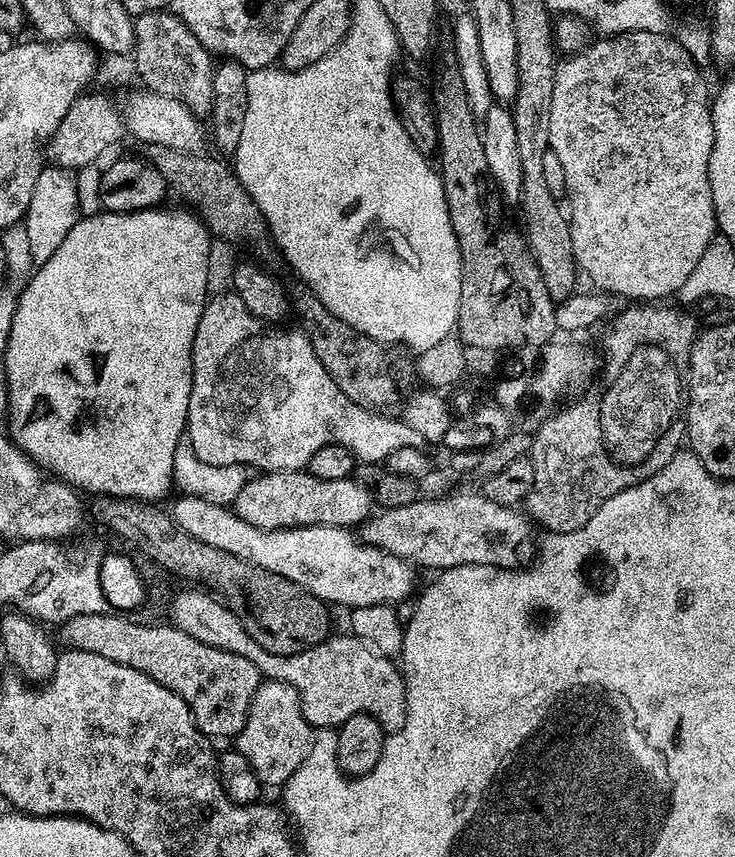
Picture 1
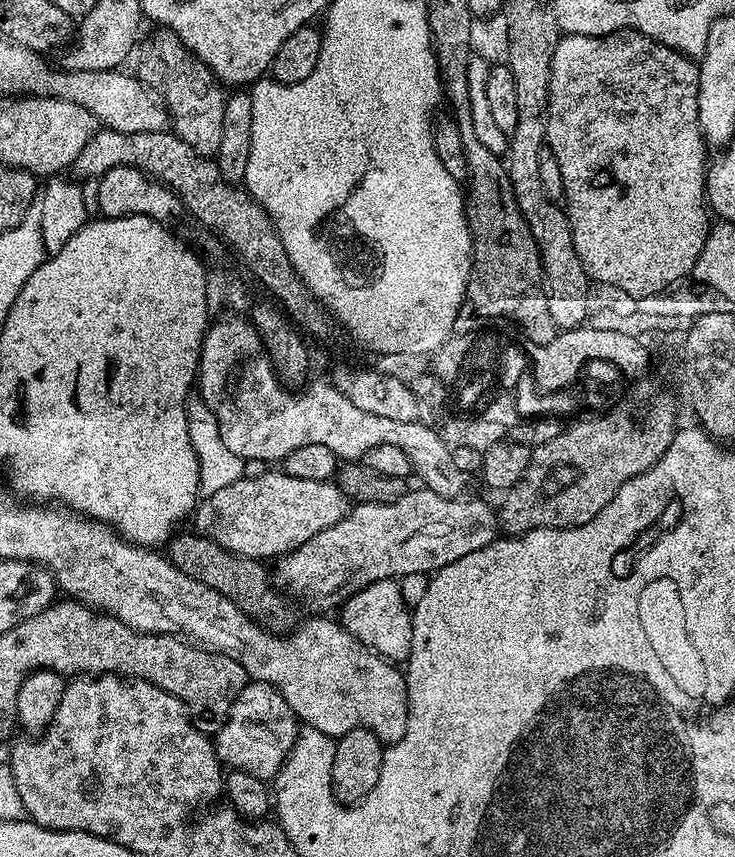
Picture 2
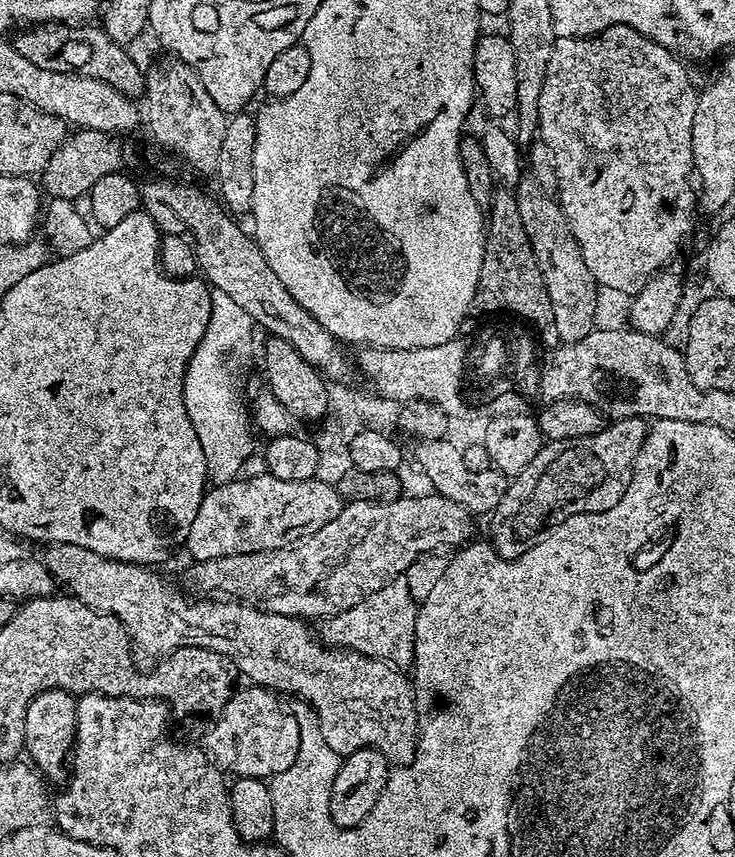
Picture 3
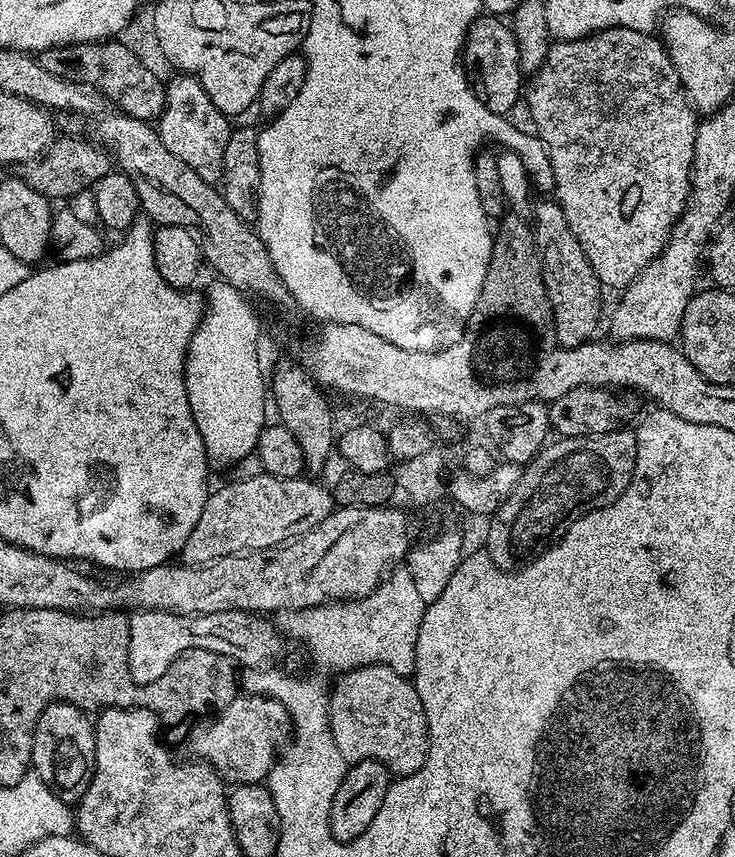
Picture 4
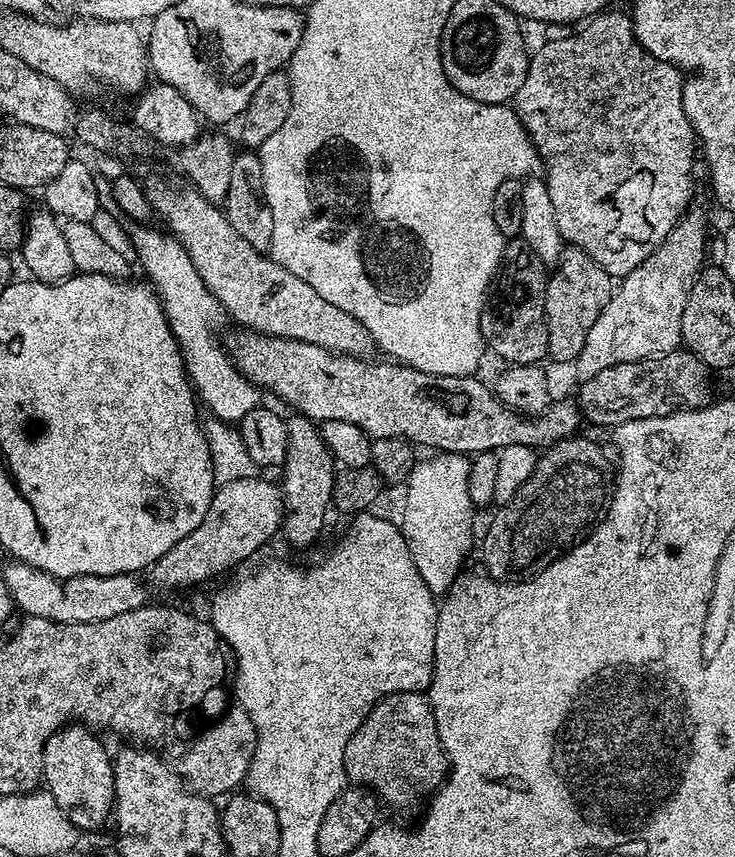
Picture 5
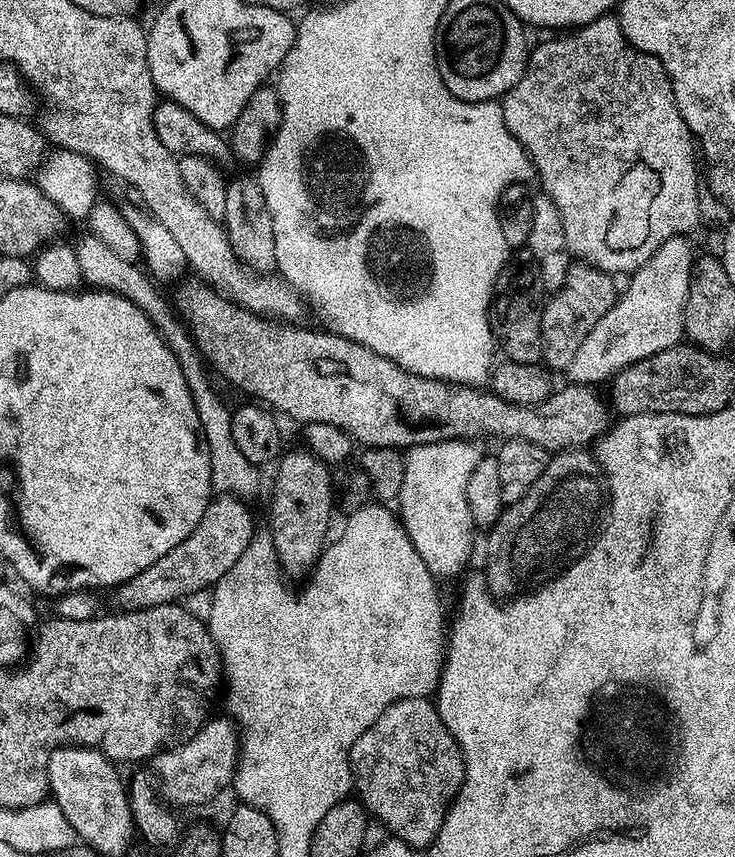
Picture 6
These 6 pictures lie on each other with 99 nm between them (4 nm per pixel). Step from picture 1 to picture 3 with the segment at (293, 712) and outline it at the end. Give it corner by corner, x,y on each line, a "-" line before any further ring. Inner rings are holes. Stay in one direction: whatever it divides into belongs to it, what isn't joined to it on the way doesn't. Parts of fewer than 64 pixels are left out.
259,686
237,687
232,693
232,697
226,702
224,709
215,717
212,729
208,732
208,737
202,741
202,747
212,758
213,764
225,774
233,777
258,776
261,778
271,778
282,774
294,762
298,754
300,745
300,733
302,725
279,704
275,691
261,688

